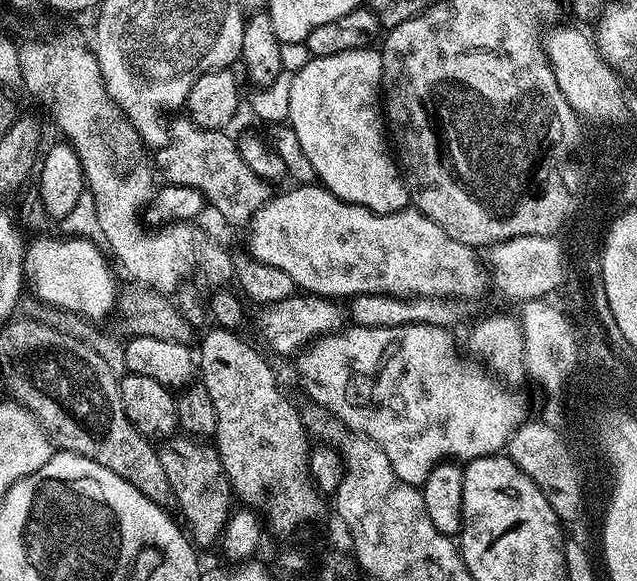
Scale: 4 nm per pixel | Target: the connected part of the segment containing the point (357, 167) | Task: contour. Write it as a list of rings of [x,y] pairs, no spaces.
[[[363,48],[345,55],[321,57],[311,61],[304,68],[292,74],[291,106],[289,107],[287,119],[291,128],[297,133],[297,141],[301,141],[301,149],[305,153],[305,157],[309,157],[309,161],[313,165],[316,180],[326,190],[330,191],[334,198],[346,199],[348,204],[357,207],[369,207],[377,215],[388,215],[394,211],[404,210],[404,207],[408,204],[409,196],[405,190],[405,180],[402,174],[397,173],[396,160],[394,158],[387,159],[387,147],[389,151],[388,136],[386,134],[383,134],[384,136],[379,135],[379,123],[381,127],[381,59],[378,54],[371,55],[371,53],[370,48]]]

